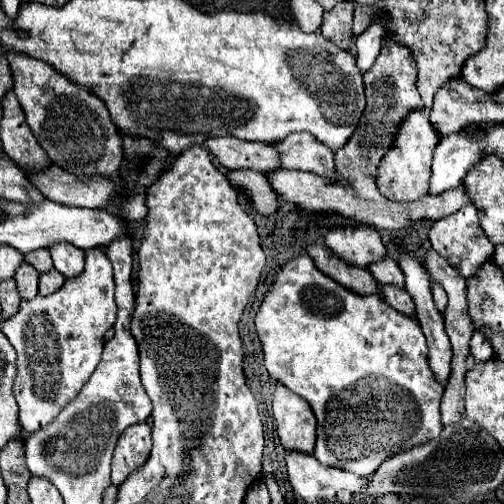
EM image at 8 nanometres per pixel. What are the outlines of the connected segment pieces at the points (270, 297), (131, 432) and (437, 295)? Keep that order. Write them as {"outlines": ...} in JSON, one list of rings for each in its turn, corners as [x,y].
{"outlines":[[[[303,254],[285,264],[255,318],[271,378],[305,398],[317,416],[317,444],[313,456],[325,466],[345,468],[357,476],[373,474],[389,456],[437,438],[443,430],[439,402],[443,386],[431,376],[427,342],[415,318],[395,312],[379,296],[359,296],[317,270]]],[[[147,422],[129,426],[117,440],[113,462],[111,462],[111,482],[119,486],[131,472],[141,468],[151,452],[151,426]]],[[[433,282],[433,300],[437,310],[443,314],[447,308],[447,296],[445,296],[445,290],[441,284],[437,284],[437,282]]]]}

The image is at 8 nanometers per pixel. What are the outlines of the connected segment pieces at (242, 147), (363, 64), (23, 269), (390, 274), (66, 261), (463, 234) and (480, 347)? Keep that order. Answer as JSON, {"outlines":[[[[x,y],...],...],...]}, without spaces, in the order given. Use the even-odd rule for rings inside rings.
{"outlines":[[[[217,136],[217,138],[205,140],[205,148],[211,150],[211,154],[225,168],[231,168],[231,170],[251,168],[267,174],[273,168],[279,168],[279,154],[271,144],[247,142],[235,136]]],[[[377,20],[361,34],[355,38],[355,60],[357,60],[357,68],[361,72],[367,72],[375,58],[379,56],[381,50],[381,40],[383,40],[383,24],[379,24]]],[[[23,262],[19,266],[19,270],[15,272],[15,282],[17,282],[17,290],[21,294],[21,298],[29,300],[37,296],[37,286],[39,286],[39,274],[35,272],[33,266],[29,266],[27,262]]],[[[385,258],[385,260],[377,262],[377,264],[371,264],[369,272],[379,280],[379,284],[393,284],[393,286],[399,286],[399,288],[405,286],[403,272],[397,266],[397,262],[391,260],[391,258]]],[[[53,244],[49,250],[55,270],[59,270],[65,278],[77,278],[85,270],[85,252],[75,248],[73,244]]],[[[473,204],[461,208],[459,212],[443,218],[443,220],[437,220],[433,224],[433,228],[429,230],[429,240],[431,240],[431,246],[453,266],[457,268],[465,278],[473,276],[473,272],[479,268],[479,264],[483,264],[485,260],[489,260],[493,256],[493,244],[487,240],[483,228],[479,226],[479,220],[477,220],[477,210]]],[[[473,332],[471,356],[473,356],[475,364],[485,364],[489,360],[489,356],[491,356],[491,346],[489,346],[487,338],[481,332]]]]}

